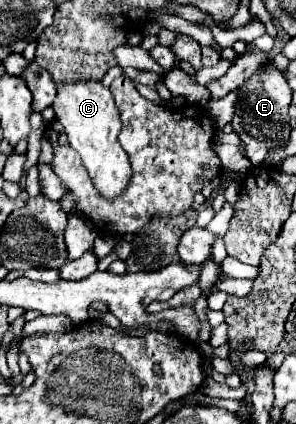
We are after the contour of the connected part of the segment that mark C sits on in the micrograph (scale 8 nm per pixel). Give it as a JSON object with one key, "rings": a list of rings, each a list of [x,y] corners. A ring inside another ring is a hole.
{"rings":[[[77,81],[57,87],[57,99],[53,101],[53,109],[57,121],[67,133],[69,145],[79,153],[99,195],[105,199],[119,197],[127,189],[133,171],[129,157],[117,139],[121,131],[121,119],[109,87],[105,87],[101,81]]]}

